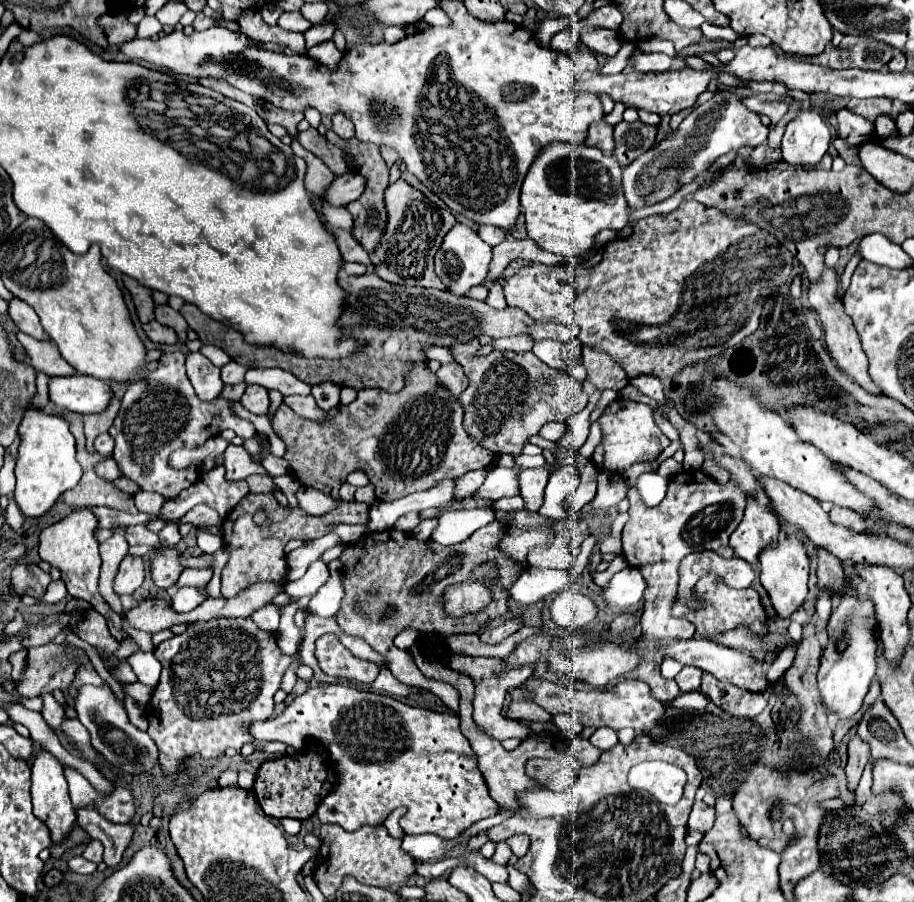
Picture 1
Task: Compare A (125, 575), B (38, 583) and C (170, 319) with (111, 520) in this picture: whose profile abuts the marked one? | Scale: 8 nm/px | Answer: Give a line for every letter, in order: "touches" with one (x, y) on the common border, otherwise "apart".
A: apart
B: apart
C: apart

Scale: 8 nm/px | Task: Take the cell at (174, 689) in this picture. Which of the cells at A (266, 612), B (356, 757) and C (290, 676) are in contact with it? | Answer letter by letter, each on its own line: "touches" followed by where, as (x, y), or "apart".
A: touches (260, 627)
B: touches (252, 733)
C: touches (284, 673)

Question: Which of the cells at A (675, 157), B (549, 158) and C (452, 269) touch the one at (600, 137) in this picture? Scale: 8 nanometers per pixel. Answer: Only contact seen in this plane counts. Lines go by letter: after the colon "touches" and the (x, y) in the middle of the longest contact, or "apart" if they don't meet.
A: apart
B: touches (598, 148)
C: apart

